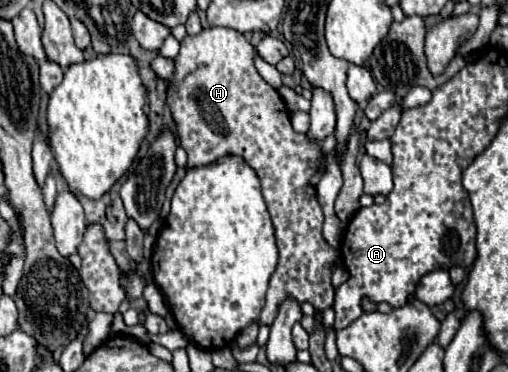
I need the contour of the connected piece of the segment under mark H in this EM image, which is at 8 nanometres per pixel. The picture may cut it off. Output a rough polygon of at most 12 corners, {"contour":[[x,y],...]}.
{"contour":[[244,34],[180,42],[166,102],[188,166],[242,156],[260,176],[286,296],[334,302],[316,188]]}

